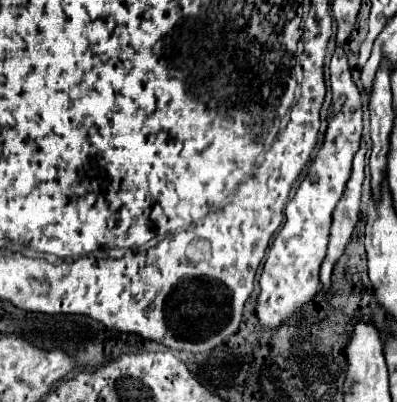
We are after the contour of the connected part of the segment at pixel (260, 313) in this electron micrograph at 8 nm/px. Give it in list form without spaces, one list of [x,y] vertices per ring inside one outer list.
[[[337,47],[331,57],[331,91],[333,103],[327,115],[327,131],[305,179],[299,183],[295,197],[287,203],[285,225],[277,233],[261,273],[261,295],[257,299],[257,317],[263,327],[279,327],[283,319],[303,311],[319,289],[319,265],[325,257],[327,237],[331,227],[331,213],[343,195],[347,177],[351,175],[351,161],[361,141],[363,103],[357,85],[353,83],[351,69],[343,47]]]

